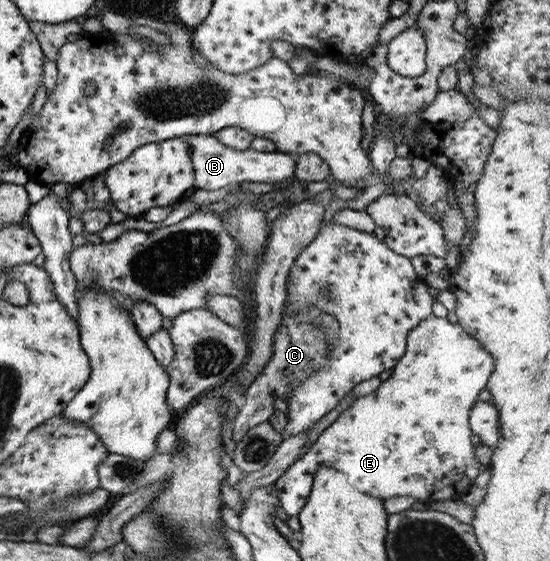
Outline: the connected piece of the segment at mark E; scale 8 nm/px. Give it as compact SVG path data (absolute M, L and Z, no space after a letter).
M431 314L426 319L420 321L420 324L416 325L408 333L405 342L405 352L391 370L392 373L388 379L381 381L380 385L372 393L355 398L345 410L341 411L337 418L322 430L322 433L318 435L312 446L294 463L290 464L290 467L285 469L285 472L274 482L278 492L279 506L282 507L282 511L286 515L297 515L301 510L301 507L306 503L306 497L308 497L311 488L313 473L315 469L318 469L318 466L323 465L332 466L334 469L344 472L347 475L348 483L359 492L381 500L396 497L397 495L406 495L414 497L419 501L424 499L462 501L463 497L468 493L469 487L473 485L474 477L481 471L479 463L475 460L475 447L470 442L471 431L468 423L468 414L470 408L478 399L478 391L486 387L487 379L492 375L492 371L494 371L492 356L482 349L482 346L478 344L476 339L464 333L457 323L449 323L445 318L441 319Z

